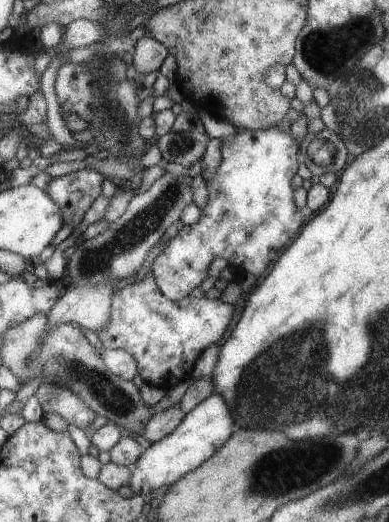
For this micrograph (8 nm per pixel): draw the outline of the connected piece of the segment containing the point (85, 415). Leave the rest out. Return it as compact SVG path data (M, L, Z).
M41 384L34 394L44 414L61 415L69 424L81 430L89 429L97 415L81 399L67 389L54 384Z

